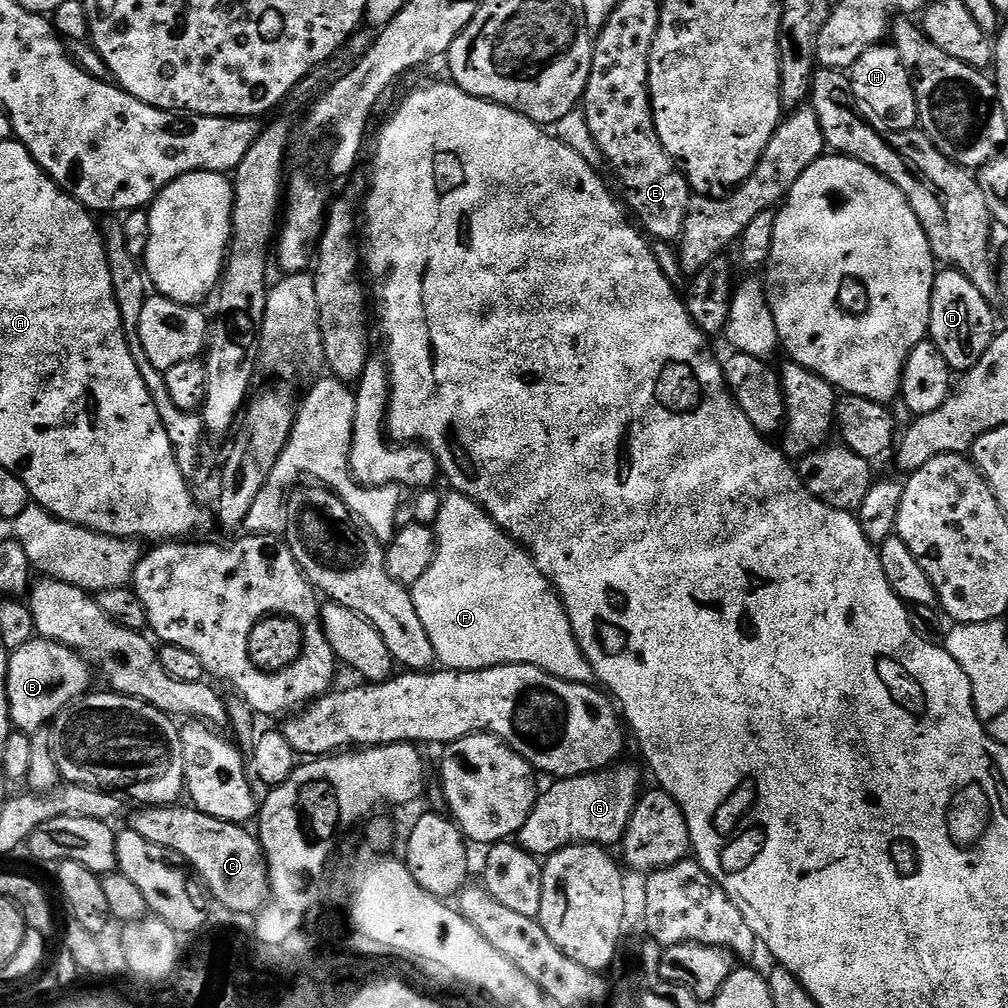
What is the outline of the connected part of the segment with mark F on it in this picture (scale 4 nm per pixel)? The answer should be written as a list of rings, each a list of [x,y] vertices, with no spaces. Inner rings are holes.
[[[449,491],[447,495],[441,499],[440,509],[436,515],[436,523],[434,525],[434,531],[436,533],[434,562],[430,566],[430,570],[426,570],[426,574],[422,574],[422,578],[418,578],[418,582],[411,585],[410,588],[412,601],[414,602],[414,610],[418,610],[418,618],[422,618],[422,626],[426,626],[426,634],[430,634],[430,642],[434,646],[434,654],[436,655],[437,661],[445,669],[453,672],[477,672],[483,668],[493,668],[499,664],[529,664],[546,674],[550,674],[554,678],[562,678],[566,682],[592,684],[594,680],[592,667],[586,662],[586,658],[574,638],[574,630],[570,626],[570,620],[564,609],[564,604],[560,601],[560,595],[556,593],[552,583],[542,574],[542,570],[538,570],[538,566],[533,562],[527,550],[517,543],[517,541],[513,540],[512,537],[506,535],[484,513],[483,508],[480,508],[468,496],[454,491]]]

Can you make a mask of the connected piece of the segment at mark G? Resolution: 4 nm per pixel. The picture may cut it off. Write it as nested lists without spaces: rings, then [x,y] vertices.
[[[617,763],[603,772],[566,776],[549,783],[552,785],[537,795],[518,833],[518,843],[537,858],[553,856],[569,844],[619,845],[636,809],[636,802],[642,795],[639,770],[624,763]]]

